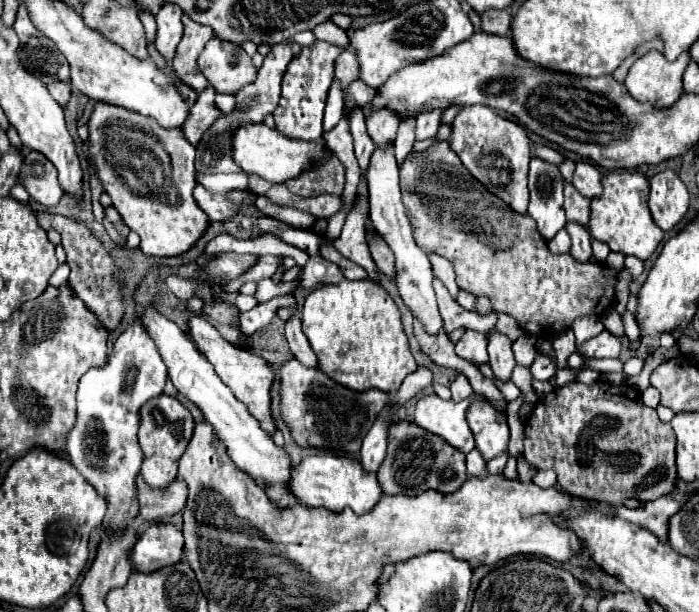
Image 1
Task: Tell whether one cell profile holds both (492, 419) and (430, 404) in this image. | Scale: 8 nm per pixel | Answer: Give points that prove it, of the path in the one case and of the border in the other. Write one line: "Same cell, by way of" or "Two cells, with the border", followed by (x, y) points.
Two cells, with the border (475, 448), (474, 435), (467, 421), (467, 413), (469, 407), (473, 403), (488, 402)

